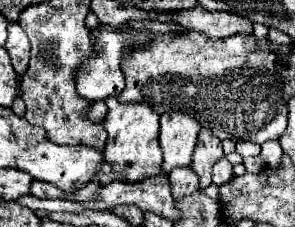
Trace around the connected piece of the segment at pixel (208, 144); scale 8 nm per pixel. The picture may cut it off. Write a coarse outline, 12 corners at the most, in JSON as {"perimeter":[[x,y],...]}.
{"perimeter":[[210,130],[198,134],[192,166],[200,190],[212,184],[212,166],[224,156]]}

